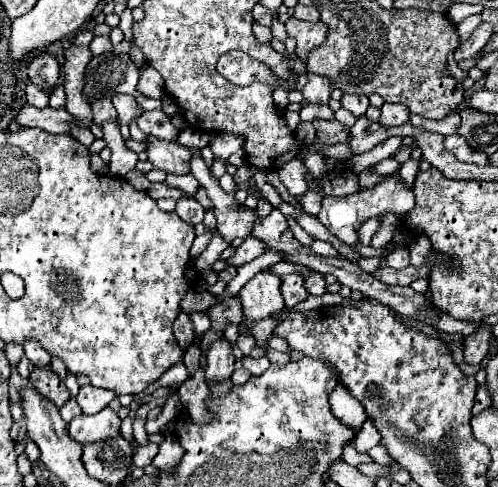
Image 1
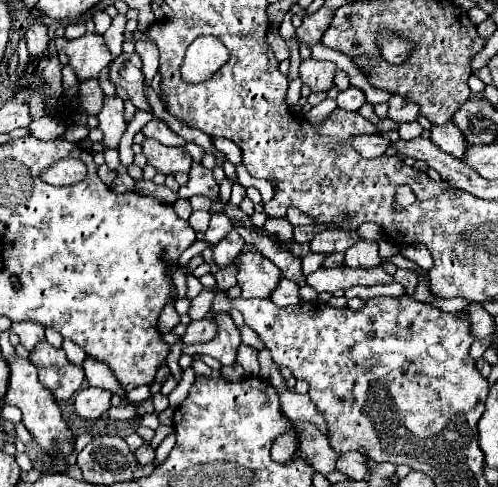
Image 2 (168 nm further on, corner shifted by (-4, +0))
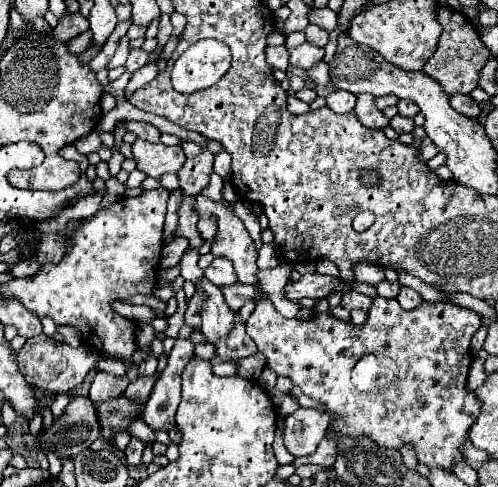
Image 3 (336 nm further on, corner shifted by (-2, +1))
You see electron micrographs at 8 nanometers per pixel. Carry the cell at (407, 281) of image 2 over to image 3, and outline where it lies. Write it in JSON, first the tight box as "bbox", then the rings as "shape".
{"bbox":[396,286,422,310],"shape":[[[402,286],[402,288],[400,288],[400,294],[396,296],[396,300],[400,302],[400,306],[402,306],[404,310],[412,310],[412,308],[416,308],[416,306],[422,302],[422,296],[420,296],[416,290],[412,290],[412,288],[408,288],[408,286]]]}

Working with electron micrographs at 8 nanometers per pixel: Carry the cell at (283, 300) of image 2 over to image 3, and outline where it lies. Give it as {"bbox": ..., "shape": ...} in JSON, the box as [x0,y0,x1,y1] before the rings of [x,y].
{"bbox":[222,284,268,312],"shape":[[[232,284],[232,286],[226,286],[222,288],[222,294],[226,298],[226,304],[238,312],[246,302],[262,302],[268,298],[268,294],[262,290],[262,288],[254,288],[254,286],[246,286],[246,284]]]}

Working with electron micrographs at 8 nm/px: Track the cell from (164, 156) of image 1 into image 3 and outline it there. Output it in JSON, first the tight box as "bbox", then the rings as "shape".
{"bbox":[132,138,186,178],"shape":[[[140,138],[132,144],[132,154],[138,170],[154,178],[160,178],[166,172],[178,172],[186,160],[180,146],[164,146],[160,142],[152,144]]]}

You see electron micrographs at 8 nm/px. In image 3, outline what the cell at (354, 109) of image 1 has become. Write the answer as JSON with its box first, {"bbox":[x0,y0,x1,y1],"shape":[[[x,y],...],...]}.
{"bbox":[326,90,356,114],"shape":[[[334,90],[326,96],[328,100],[328,108],[334,110],[336,114],[346,114],[346,112],[352,112],[354,110],[354,104],[356,104],[356,96],[346,92],[346,90]]]}

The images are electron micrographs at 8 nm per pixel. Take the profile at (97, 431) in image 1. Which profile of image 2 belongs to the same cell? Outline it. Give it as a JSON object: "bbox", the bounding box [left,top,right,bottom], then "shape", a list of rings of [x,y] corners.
{"bbox":[108,403,138,421],"shape":[[[132,403],[120,405],[120,407],[110,407],[110,411],[108,411],[110,421],[128,421],[136,415],[136,409],[138,409],[138,405],[132,405]]]}

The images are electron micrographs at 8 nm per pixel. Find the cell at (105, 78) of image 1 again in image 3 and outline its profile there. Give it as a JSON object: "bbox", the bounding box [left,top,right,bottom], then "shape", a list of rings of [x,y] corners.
{"bbox":[124,50,148,74],"shape":[[[130,50],[124,68],[126,68],[126,72],[134,74],[136,70],[140,70],[146,64],[146,60],[148,60],[148,52],[144,52],[144,50]]]}

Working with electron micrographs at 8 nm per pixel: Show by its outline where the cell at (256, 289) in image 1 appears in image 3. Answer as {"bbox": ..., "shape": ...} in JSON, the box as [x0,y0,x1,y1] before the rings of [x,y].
{"bbox":[196,196,258,284],"shape":[[[196,196],[198,214],[208,214],[218,218],[218,232],[212,244],[214,256],[224,256],[234,264],[234,272],[238,282],[242,284],[258,284],[258,252],[254,240],[246,232],[242,220],[226,206],[216,204],[204,196]]]}

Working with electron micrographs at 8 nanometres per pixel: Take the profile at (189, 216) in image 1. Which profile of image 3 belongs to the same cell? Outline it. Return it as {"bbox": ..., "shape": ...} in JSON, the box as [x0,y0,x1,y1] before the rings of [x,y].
{"bbox":[159,238,189,269],"shape":[[[175,238],[169,244],[164,245],[159,267],[161,269],[169,269],[178,264],[185,250],[189,246],[189,241],[186,238]]]}

